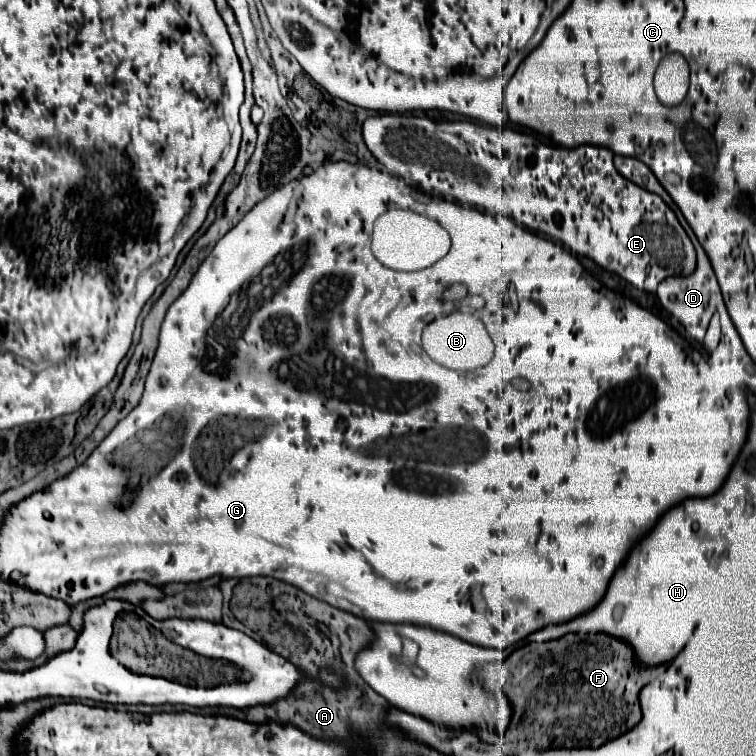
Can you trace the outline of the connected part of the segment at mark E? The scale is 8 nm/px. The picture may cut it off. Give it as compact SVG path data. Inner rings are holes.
M411 115L369 117L363 123L363 139L383 169L405 179L409 185L463 205L505 215L519 227L547 235L551 241L591 257L597 265L621 275L637 289L653 293L661 279L671 275L689 275L695 269L695 249L675 213L657 195L629 183L629 179L621 179L613 167L613 153L603 147L549 147L531 135L513 131L511 127L495 129L469 121L435 123L431 119Z

